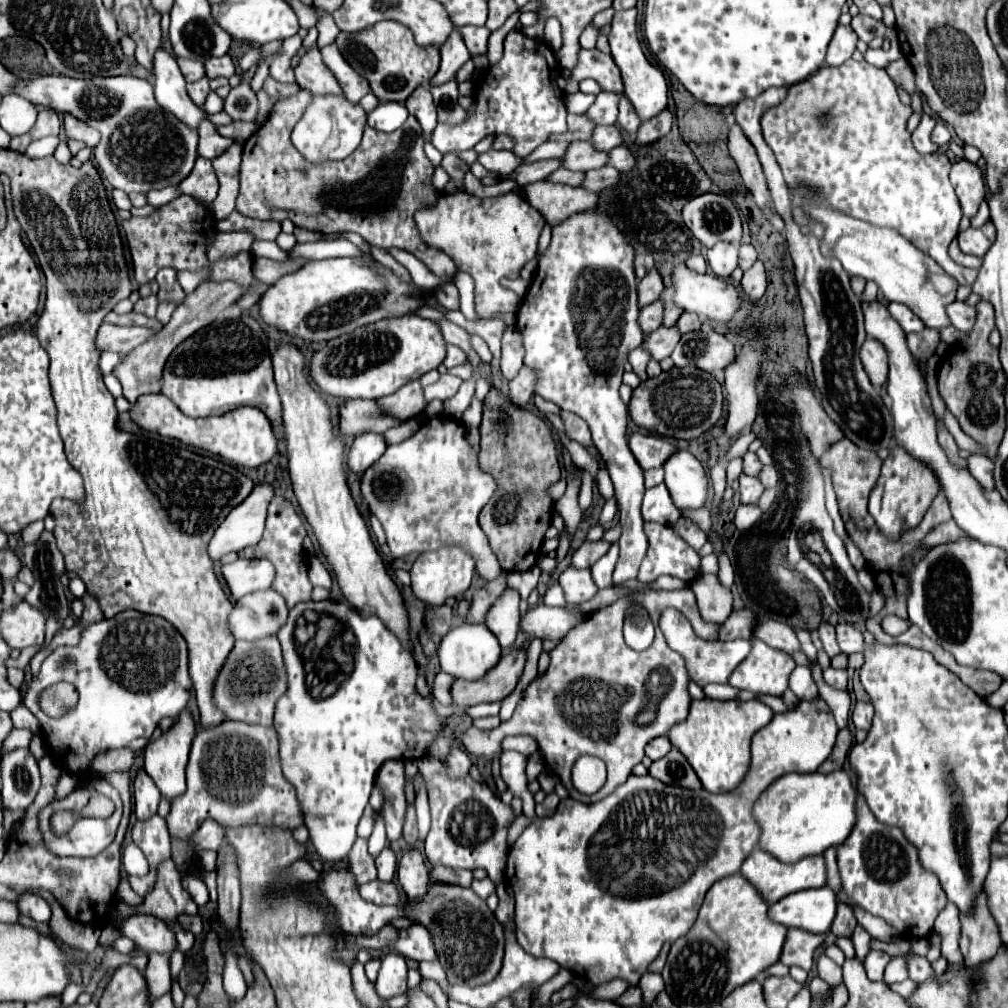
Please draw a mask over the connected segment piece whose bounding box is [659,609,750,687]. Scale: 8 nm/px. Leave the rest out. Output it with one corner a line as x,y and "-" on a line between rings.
664,609
659,619
659,626
670,645
670,649
678,651
684,661
686,661
686,669
692,681
696,681
700,687
706,687
708,683
728,683
730,673
738,667
738,663
750,653
750,641
746,639
736,639
736,641
704,641
700,637
696,637
696,633
692,631
692,625
688,623
688,619
674,609

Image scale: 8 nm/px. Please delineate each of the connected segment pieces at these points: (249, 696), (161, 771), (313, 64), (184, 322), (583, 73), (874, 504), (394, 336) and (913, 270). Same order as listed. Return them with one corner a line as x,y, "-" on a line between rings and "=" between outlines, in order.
268,635
256,641
236,641
234,649
226,657
212,689
214,705
226,715
226,719
254,723
254,725
272,725
276,701
286,693
288,677
286,665
282,659
282,649
276,635
=
184,709
178,715
176,723
166,733
162,733
158,739
152,739
144,749
144,769
146,769
146,773
154,779
160,793
170,797
170,799
176,797
176,795
182,795
186,791
186,765
188,765
188,753
190,753
194,733
196,733
196,723
194,723
190,711
=
318,47
308,49
300,57
300,61
294,67
294,71
296,71
296,81
298,81
298,85
302,89
308,89
308,91
318,93
318,95
324,95
324,93
342,95
342,89
340,89
338,81
334,79
330,69
322,63
=
224,281
224,283
202,283
196,291
188,293
186,299
176,307
172,319
150,339
146,339
142,345
138,345
136,349
132,349
126,359
114,367
114,375
122,385
124,397
134,403
142,393
158,393
160,391
160,375
162,375
162,367
166,363
166,359
170,357
170,351
174,351
174,347
178,347
178,343
182,343
184,339
188,339
188,335
192,335
194,331
210,325
226,307
234,305
234,301
240,299
240,295
244,293
244,287
236,285
234,281
=
580,49
578,65
571,74
564,89
566,94
578,92
580,81
586,78
596,79
604,91
622,93
622,77
610,53
602,53
598,49
=
894,447
888,455
888,459
882,465
882,475
874,487
874,491
870,493
870,505
868,511
870,515
876,519
878,527
892,539
898,539
900,533
908,527
916,527
924,513
928,511
932,499
938,495
940,485
938,485
938,477
934,475
934,471
926,465
920,463
916,457
912,457
910,453
906,453
902,447
=
416,315
388,317
322,343
310,359
310,377
320,393
340,399
380,399
420,379
444,361
444,339
438,325
=
806,203
802,209
826,225
826,233
822,237
822,251
826,255
834,255
848,271
848,275
874,279
888,301
908,305
922,319
926,327
944,329
950,325
946,307
956,301
958,283
944,269
940,269
934,259
912,247
912,243
902,235
898,235
894,229
886,227
878,229
866,221
858,221
838,211
830,211
826,203
822,205

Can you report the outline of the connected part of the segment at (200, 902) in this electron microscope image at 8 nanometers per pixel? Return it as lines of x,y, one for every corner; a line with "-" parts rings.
184,875
182,877
182,887
190,893
190,897
194,899
194,903
202,909
208,903
208,889
202,883
202,879
194,877
194,875

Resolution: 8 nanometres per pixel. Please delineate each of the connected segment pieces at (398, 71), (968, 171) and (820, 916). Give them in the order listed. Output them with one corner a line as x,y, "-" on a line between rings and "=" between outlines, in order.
378,21
372,27
354,33
340,31
334,43
348,65
368,79
372,93
380,101
406,101
418,85
428,83
436,75
440,65
440,51
436,47
420,47
414,41
412,31
394,21
=
954,163
950,171
950,183
956,189
961,210
964,216
972,218
976,215
979,205
986,197
986,183
982,169
976,163
=
828,887
798,891
772,903
768,915
784,927
804,929
808,933
826,933
836,915
836,895

